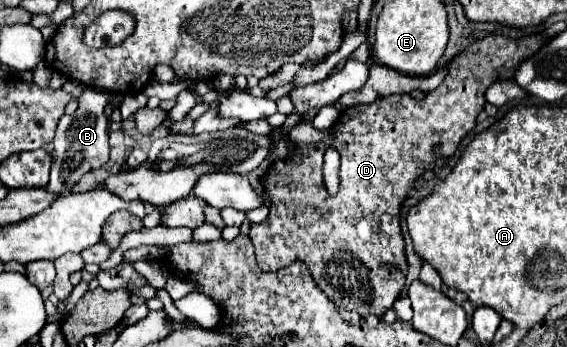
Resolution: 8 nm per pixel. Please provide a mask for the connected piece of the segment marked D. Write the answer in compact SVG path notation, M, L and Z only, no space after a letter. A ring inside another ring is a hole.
M488 35L476 43L472 43L470 47L466 47L462 53L458 53L450 65L450 71L446 75L446 79L442 81L442 85L438 85L434 91L426 93L426 97L422 101L414 101L410 99L410 95L392 95L388 99L376 99L376 103L368 103L368 105L356 105L356 107L346 107L344 111L340 111L340 117L338 121L328 129L328 131L316 131L316 127L312 127L312 123L296 123L290 131L290 141L294 145L292 153L288 159L282 159L282 161L274 161L270 165L270 169L264 173L262 177L262 187L264 191L268 193L270 197L270 213L268 217L260 223L260 225L250 225L250 239L256 247L256 263L260 265L262 271L278 271L280 267L286 267L290 265L294 259L300 259L308 265L310 273L312 273L312 279L316 281L316 285L330 297L330 301L336 305L336 307L346 307L348 311L356 311L362 319L366 319L368 315L376 315L376 317L382 317L388 309L392 309L394 301L400 297L400 291L404 287L404 277L406 277L406 271L408 271L408 263L406 263L406 257L404 257L404 239L402 239L402 231L400 231L400 205L402 201L406 199L406 193L408 189L412 187L412 181L422 175L426 169L434 169L434 167L440 167L444 165L444 161L456 151L460 139L474 129L476 125L476 115L482 111L486 99L484 99L484 93L486 89L500 81L500 73L502 73L502 79L512 79L514 75L514 69L526 59L530 57L532 53L536 53L540 49L540 45L544 43L544 39L540 39L538 35L528 35L528 37L520 37L518 41L516 39L510 39L510 37L504 37L504 35ZM332 145L336 147L336 151L340 153L340 159L342 159L342 165L340 165L340 189L336 195L330 195L326 185L324 185L324 177L322 177L322 165L324 165L324 149Z

